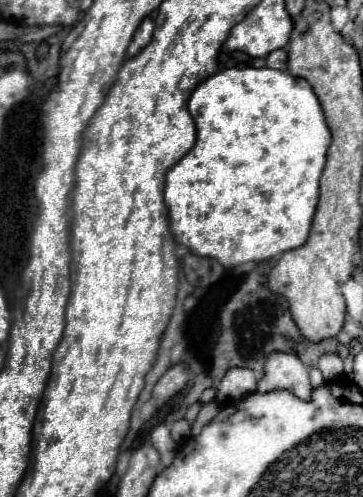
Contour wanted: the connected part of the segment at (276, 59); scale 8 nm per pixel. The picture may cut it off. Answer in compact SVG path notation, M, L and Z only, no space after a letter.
M283 49L273 51L273 53L267 57L267 67L269 67L269 69L285 71L285 69L287 69L287 53L285 53Z

